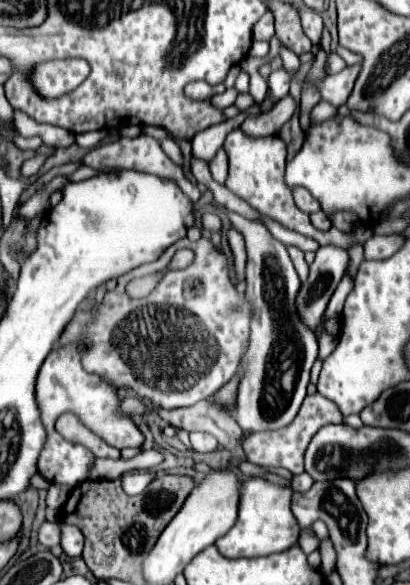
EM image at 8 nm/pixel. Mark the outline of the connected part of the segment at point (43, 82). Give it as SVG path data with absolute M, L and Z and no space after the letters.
M82 58L52 60L36 64L28 82L42 98L58 98L80 86L90 74L90 66Z

